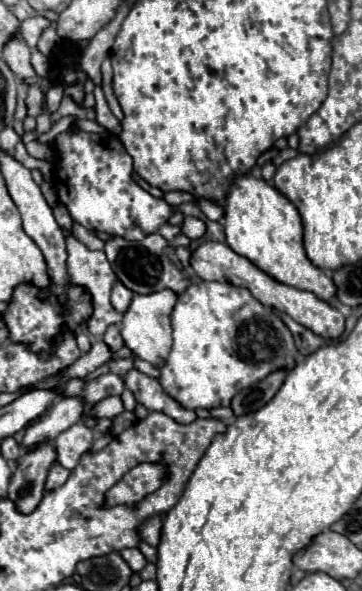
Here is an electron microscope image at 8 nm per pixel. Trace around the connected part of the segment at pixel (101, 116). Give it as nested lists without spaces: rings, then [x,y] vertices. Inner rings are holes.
[[[95,86],[93,94],[95,94],[95,100],[97,100],[97,104],[95,104],[96,121],[100,125],[105,126],[109,132],[119,134],[119,132],[121,132],[121,123],[112,114],[109,106],[107,106],[107,100],[105,100],[105,96],[103,96],[103,90],[101,90],[99,86]]]

